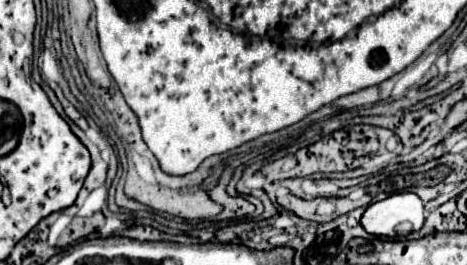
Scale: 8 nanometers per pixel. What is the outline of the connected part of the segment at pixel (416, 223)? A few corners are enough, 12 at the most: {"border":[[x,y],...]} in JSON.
{"border":[[415,193],[371,203],[361,217],[377,237],[421,229],[423,203]]}

